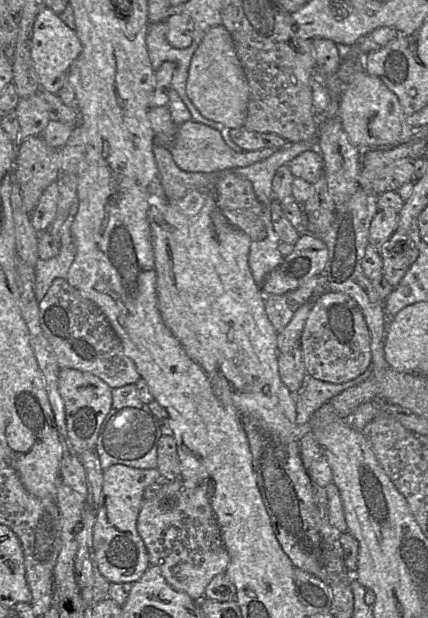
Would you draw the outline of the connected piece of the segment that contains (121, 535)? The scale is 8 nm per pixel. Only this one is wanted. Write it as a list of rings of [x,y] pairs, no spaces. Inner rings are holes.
[[[113,465],[104,471],[103,503],[93,527],[93,552],[100,574],[110,584],[134,583],[150,566],[148,551],[138,534],[137,519],[144,502],[144,491],[153,483],[164,482],[161,478],[157,468],[134,469]]]

